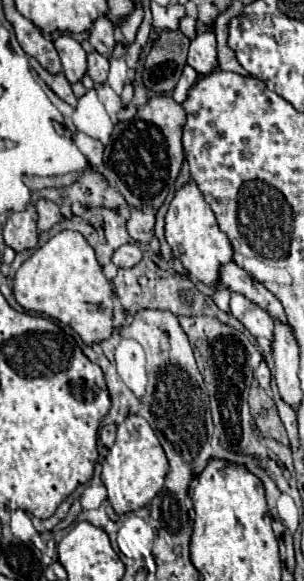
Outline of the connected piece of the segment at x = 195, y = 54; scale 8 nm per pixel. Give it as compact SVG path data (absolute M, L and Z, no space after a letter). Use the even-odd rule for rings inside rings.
M212 30L200 32L188 50L188 64L200 74L206 76L218 66L218 52L216 52L216 36Z

